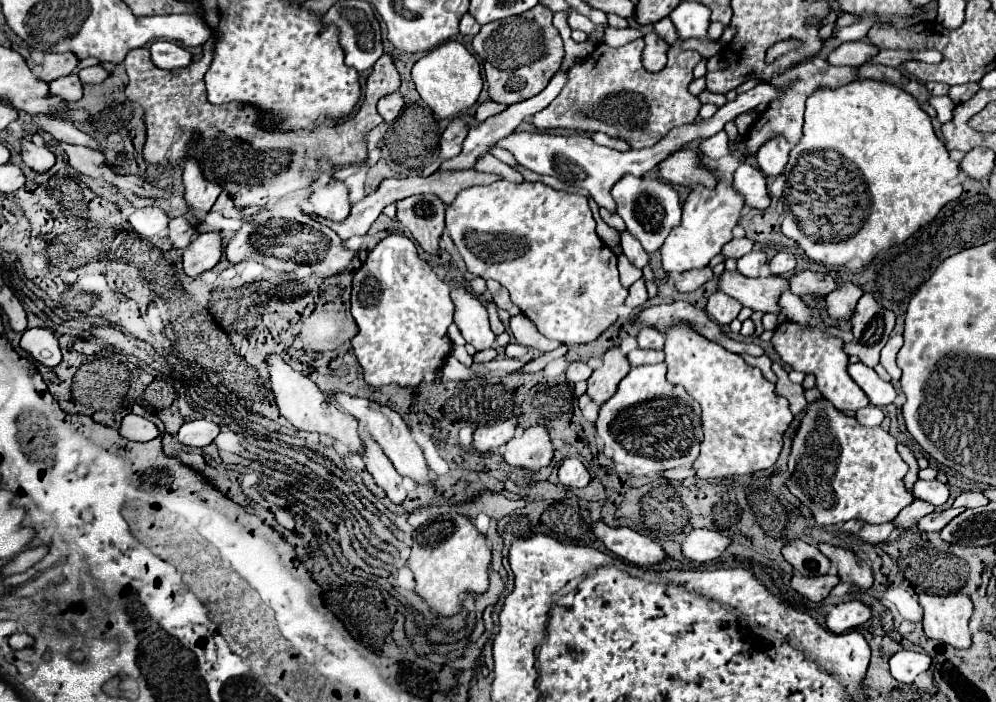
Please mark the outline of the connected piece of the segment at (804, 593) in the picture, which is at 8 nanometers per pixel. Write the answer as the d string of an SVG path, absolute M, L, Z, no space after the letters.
M823 575L823 577L793 577L789 585L807 601L823 601L837 583L839 583L837 575Z

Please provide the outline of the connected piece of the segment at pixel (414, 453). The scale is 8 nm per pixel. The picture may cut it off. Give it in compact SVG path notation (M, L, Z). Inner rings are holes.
M337 393L335 395L335 401L345 409L349 411L351 415L355 415L359 419L359 425L363 431L367 431L383 449L383 453L387 455L387 459L393 463L393 467L397 469L399 475L403 477L409 477L413 479L415 483L421 483L421 485L427 485L431 483L433 479L429 477L429 467L427 467L427 461L423 457L423 451L421 447L415 443L415 439L411 437L411 431L409 427L405 425L405 421L399 417L399 413L395 413L393 409L389 407L383 407L375 401L369 401L369 399L361 399L361 397L351 397L351 395L343 395L343 393Z

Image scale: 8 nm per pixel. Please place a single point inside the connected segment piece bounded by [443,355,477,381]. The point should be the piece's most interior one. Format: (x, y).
(453, 370)

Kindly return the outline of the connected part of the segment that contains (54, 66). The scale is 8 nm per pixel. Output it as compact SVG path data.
M51 53L51 55L45 55L45 59L43 59L43 63L37 67L35 75L37 75L37 79L41 77L41 81L51 83L51 81L57 79L57 77L69 75L69 73L75 69L75 65L77 65L77 57L75 57L73 53L71 53L71 55L67 55L67 53L63 53L63 55Z

